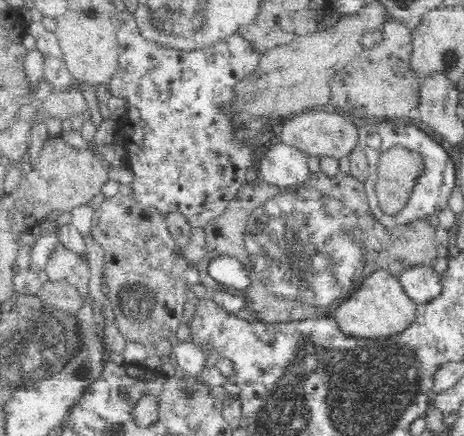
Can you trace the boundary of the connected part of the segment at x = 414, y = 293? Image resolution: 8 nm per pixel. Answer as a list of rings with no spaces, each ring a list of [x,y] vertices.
[[[431,266],[408,267],[400,273],[399,281],[406,294],[417,304],[428,303],[441,294],[440,277]]]

